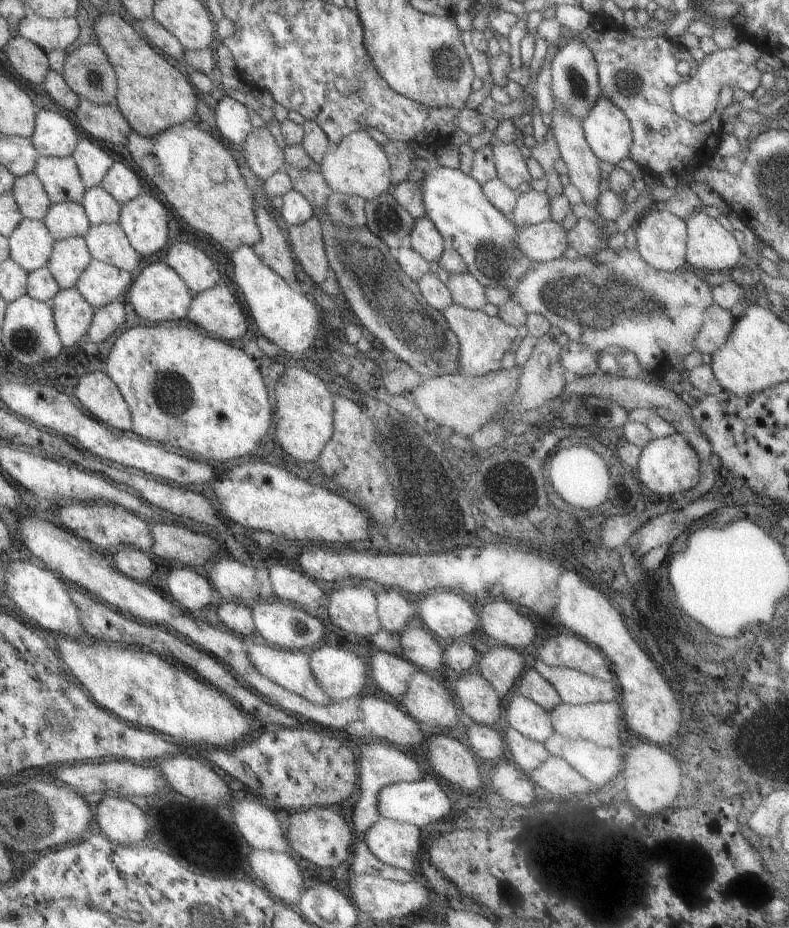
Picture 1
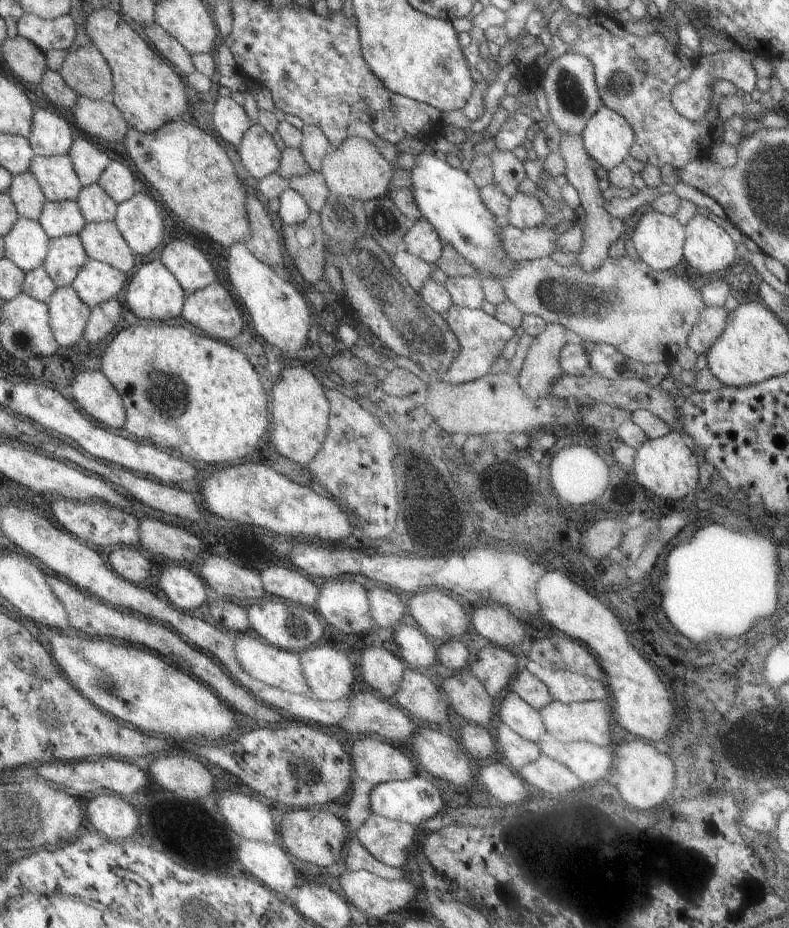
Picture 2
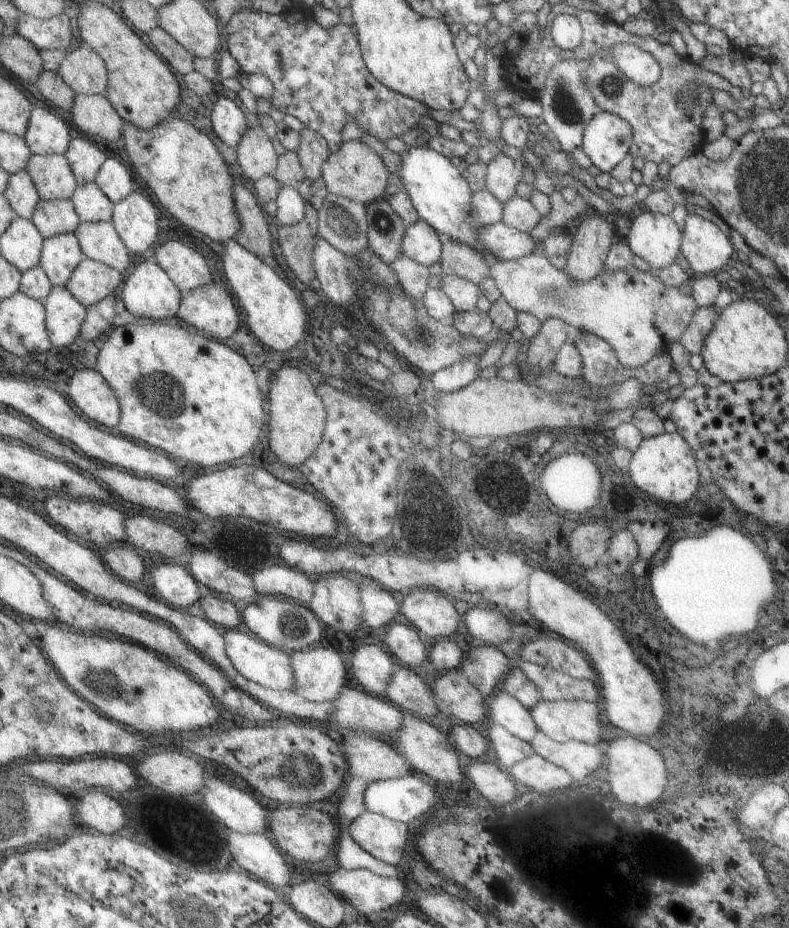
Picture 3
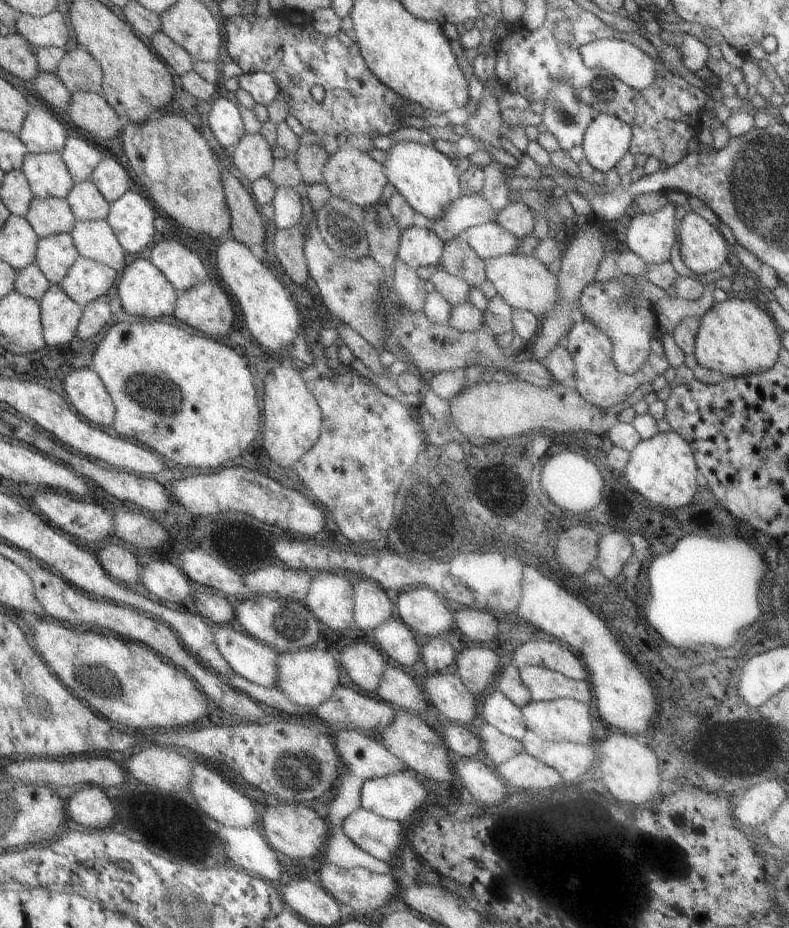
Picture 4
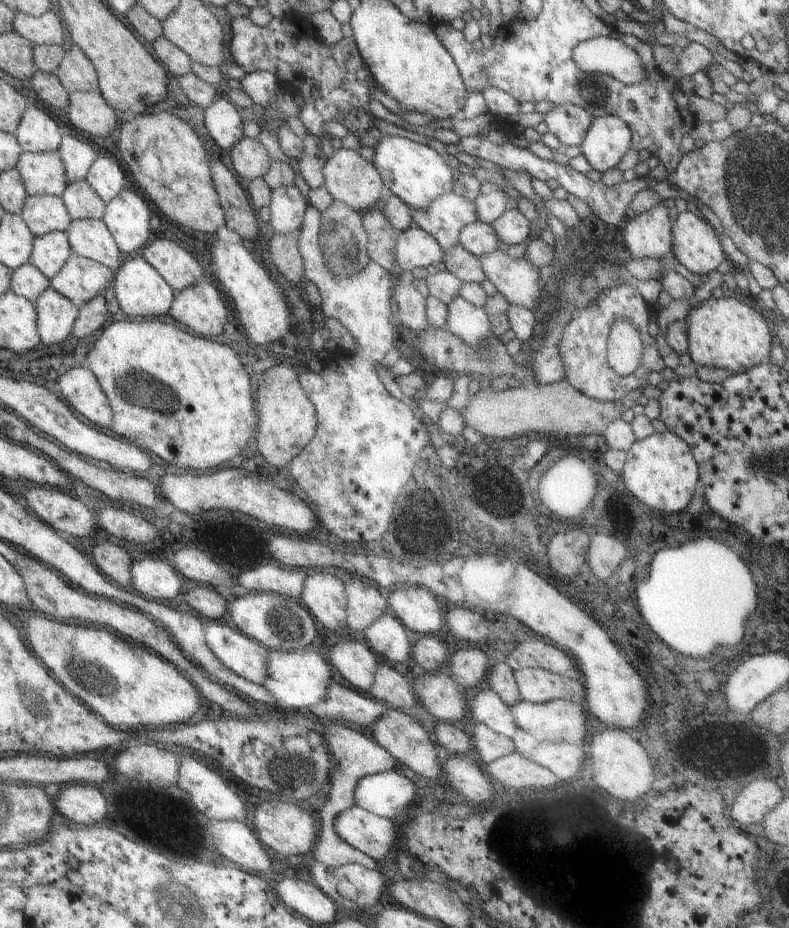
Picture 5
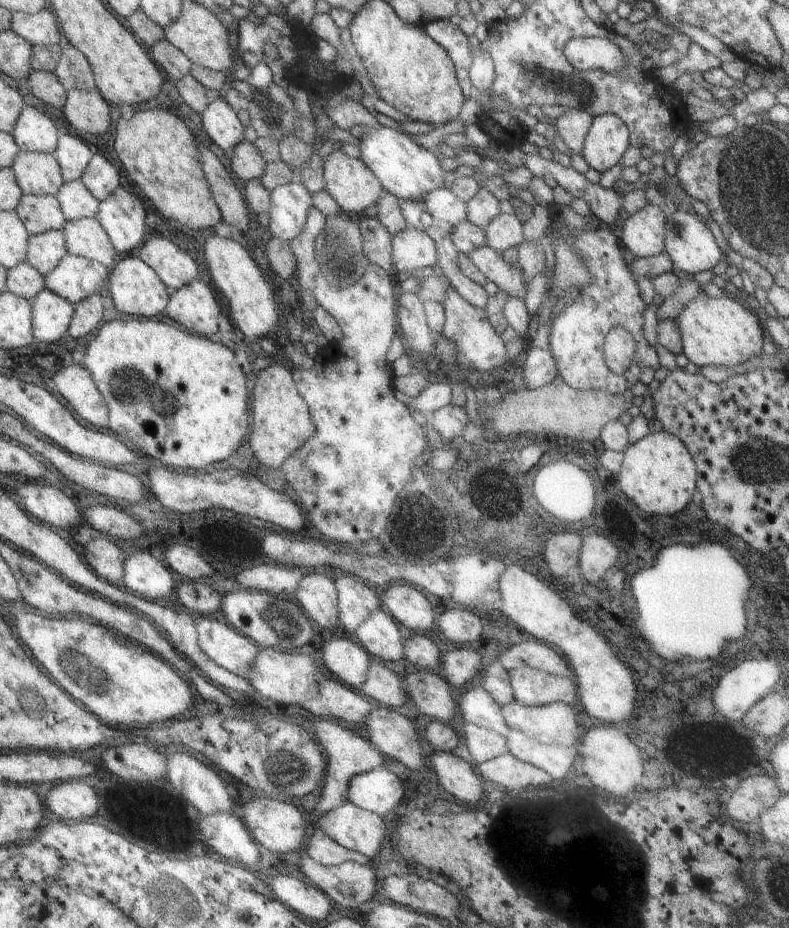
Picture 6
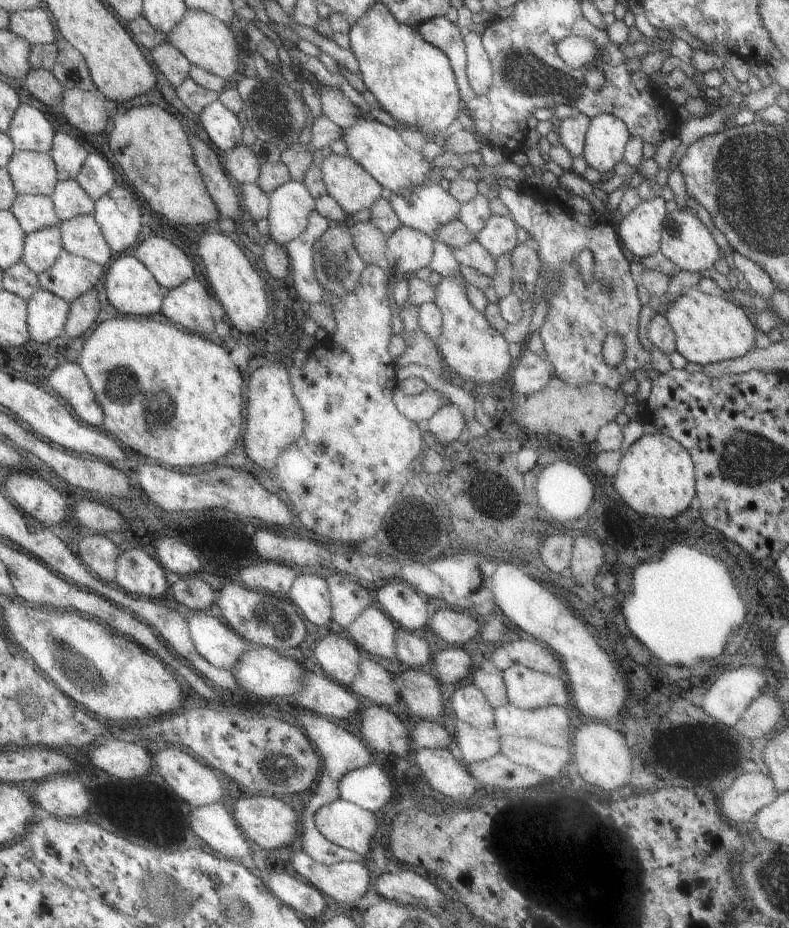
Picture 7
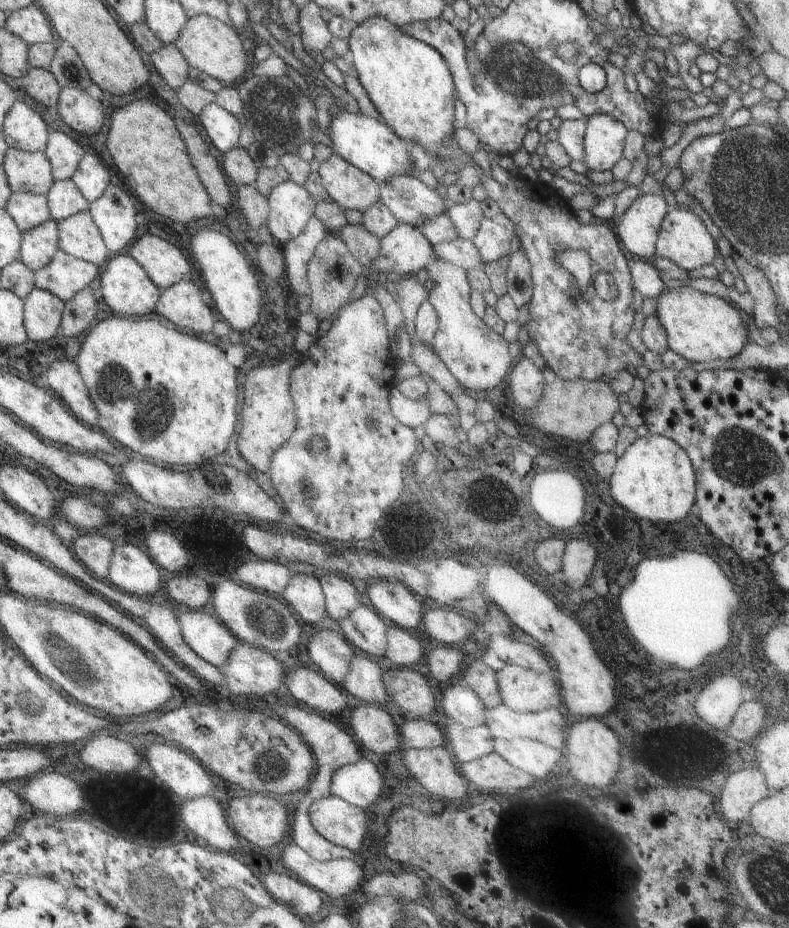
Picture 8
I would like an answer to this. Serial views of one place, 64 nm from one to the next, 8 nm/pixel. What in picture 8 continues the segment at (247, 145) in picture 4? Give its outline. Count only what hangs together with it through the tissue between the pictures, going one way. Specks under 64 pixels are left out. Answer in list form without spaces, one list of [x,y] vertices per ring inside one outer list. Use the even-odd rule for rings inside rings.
[[[240,146],[223,152],[219,165],[222,173],[236,186],[251,185],[256,179],[258,168],[247,155],[247,151]]]

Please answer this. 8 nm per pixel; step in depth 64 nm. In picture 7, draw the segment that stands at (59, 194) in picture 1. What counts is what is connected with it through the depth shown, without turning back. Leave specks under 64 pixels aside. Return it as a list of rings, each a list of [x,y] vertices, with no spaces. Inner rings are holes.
[[[15,149],[4,167],[16,193],[49,195],[59,182],[47,153]]]

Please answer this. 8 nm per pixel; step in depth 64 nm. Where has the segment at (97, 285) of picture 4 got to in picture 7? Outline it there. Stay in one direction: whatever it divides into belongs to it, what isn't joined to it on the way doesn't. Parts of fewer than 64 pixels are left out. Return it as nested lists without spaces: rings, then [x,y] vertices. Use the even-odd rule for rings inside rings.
[[[65,251],[55,262],[37,275],[39,289],[46,290],[70,303],[93,289],[103,276],[103,267]]]

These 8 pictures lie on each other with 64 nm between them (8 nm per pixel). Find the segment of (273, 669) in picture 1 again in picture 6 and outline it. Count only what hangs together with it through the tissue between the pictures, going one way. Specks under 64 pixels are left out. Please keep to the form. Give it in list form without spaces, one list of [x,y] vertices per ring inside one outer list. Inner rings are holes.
[[[192,618],[201,652],[221,668],[245,677],[260,651],[258,644],[213,618]]]

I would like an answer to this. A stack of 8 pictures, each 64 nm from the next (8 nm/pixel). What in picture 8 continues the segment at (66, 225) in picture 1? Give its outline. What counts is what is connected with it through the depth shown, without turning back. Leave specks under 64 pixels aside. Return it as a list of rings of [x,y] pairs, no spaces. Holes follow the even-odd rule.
[[[11,192],[3,210],[15,221],[21,232],[29,231],[51,219],[45,195]]]

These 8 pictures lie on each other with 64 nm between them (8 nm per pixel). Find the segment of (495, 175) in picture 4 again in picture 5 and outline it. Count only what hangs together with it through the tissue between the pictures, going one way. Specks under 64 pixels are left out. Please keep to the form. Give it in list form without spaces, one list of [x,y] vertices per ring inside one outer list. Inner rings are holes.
[[[489,182],[480,184],[477,195],[471,200],[471,206],[475,210],[473,214],[477,216],[476,222],[490,224],[506,210],[506,200],[496,184],[489,184]]]

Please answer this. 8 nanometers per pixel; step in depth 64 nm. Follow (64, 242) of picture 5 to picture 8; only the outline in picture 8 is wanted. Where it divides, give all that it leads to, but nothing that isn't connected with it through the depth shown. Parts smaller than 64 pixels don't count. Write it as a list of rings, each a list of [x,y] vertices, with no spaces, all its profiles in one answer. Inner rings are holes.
[[[53,219],[22,232],[17,259],[31,272],[43,268],[58,250],[57,235],[57,225]]]

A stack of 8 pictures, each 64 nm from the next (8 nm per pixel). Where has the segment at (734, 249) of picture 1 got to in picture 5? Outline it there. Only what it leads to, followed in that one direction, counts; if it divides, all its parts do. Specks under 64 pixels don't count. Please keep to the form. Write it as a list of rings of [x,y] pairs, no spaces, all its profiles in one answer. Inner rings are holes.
[[[677,212],[671,220],[673,258],[691,273],[711,273],[725,259],[716,234],[701,216]]]

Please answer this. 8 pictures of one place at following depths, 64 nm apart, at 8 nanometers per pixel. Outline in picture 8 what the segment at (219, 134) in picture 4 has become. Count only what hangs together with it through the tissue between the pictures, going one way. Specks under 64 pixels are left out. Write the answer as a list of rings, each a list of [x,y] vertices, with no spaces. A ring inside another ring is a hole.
[[[211,102],[199,112],[197,117],[209,142],[222,154],[237,146],[237,136],[239,136],[241,125],[235,119],[235,115]]]

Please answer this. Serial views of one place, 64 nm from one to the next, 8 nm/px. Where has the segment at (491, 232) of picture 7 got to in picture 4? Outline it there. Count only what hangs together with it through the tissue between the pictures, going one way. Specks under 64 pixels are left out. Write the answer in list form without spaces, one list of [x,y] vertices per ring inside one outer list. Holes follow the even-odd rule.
[[[520,200],[508,203],[495,218],[495,224],[522,240],[533,231],[533,212]]]

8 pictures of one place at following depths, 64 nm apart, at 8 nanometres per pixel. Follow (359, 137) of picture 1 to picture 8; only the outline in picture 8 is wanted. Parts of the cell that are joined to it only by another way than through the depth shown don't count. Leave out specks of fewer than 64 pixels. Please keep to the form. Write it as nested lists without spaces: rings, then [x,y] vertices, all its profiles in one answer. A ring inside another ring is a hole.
[[[333,153],[320,162],[317,174],[323,190],[328,194],[330,200],[342,210],[364,211],[378,200],[378,182]]]

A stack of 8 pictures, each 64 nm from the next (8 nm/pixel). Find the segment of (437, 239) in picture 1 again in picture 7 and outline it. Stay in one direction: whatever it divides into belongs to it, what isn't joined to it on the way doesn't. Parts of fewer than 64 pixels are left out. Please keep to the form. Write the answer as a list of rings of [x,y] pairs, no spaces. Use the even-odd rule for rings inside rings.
[[[401,225],[388,235],[384,256],[392,278],[413,276],[419,268],[427,267],[433,252],[433,241],[434,240],[424,232],[405,225]]]

